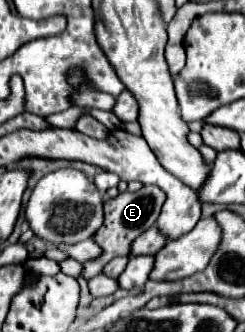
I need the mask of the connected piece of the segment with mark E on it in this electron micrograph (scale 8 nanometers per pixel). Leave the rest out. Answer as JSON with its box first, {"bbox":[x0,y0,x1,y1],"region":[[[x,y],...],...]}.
{"bbox":[83,185,165,280],"region":[[[155,185],[143,186],[143,188],[137,190],[137,192],[121,192],[121,194],[117,194],[115,198],[107,200],[107,202],[105,202],[105,222],[103,222],[103,226],[101,226],[101,228],[97,230],[97,234],[95,234],[95,242],[103,248],[103,254],[101,254],[99,258],[89,260],[89,262],[83,264],[83,266],[85,266],[83,276],[85,276],[87,280],[91,280],[91,278],[97,276],[97,274],[105,268],[105,264],[107,264],[109,260],[113,260],[115,256],[129,256],[129,254],[131,254],[131,244],[133,244],[133,240],[135,240],[139,234],[143,234],[147,228],[151,228],[151,226],[155,224],[159,212],[161,212],[163,202],[165,202],[165,194]]]}

